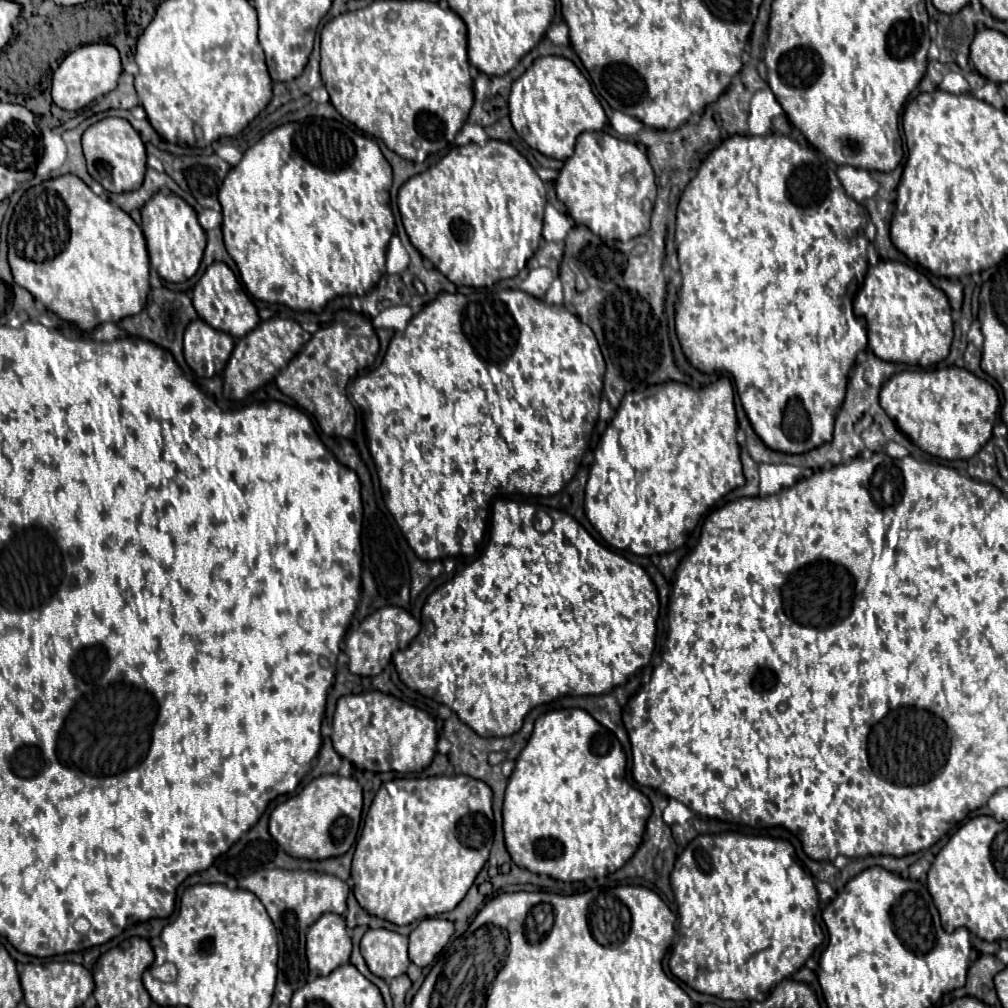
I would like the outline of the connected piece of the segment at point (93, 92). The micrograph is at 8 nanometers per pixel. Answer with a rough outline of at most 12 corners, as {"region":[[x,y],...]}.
{"region":[[108,43],[72,51],[52,77],[52,101],[78,111],[122,73]]}

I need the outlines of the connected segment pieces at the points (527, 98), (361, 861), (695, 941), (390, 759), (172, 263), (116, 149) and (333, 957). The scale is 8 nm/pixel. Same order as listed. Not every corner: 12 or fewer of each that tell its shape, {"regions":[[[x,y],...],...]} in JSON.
{"regions":[[[548,55],[512,83],[510,121],[564,161],[608,119],[580,69]],[[392,779],[352,859],[360,907],[452,911],[488,861],[492,789]],[[700,835],[670,875],[688,987],[764,1001],[824,941],[788,841]],[[380,691],[340,697],[332,745],[374,773],[422,771],[426,711]],[[156,193],[140,213],[150,265],[194,277],[206,247],[196,211]],[[126,119],[82,137],[88,173],[110,193],[140,189],[146,147]],[[324,913],[306,935],[312,975],[348,963],[342,915]]]}

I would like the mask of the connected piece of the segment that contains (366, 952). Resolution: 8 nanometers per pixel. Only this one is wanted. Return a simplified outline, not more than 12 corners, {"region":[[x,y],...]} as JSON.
{"region":[[368,929],[360,951],[368,969],[386,981],[410,965],[408,939]]}

